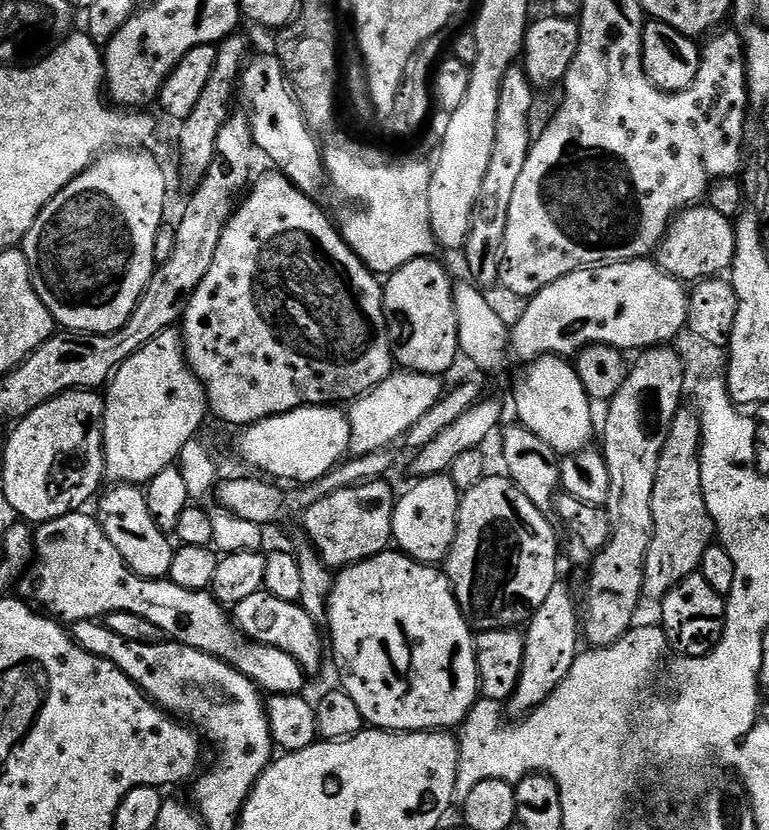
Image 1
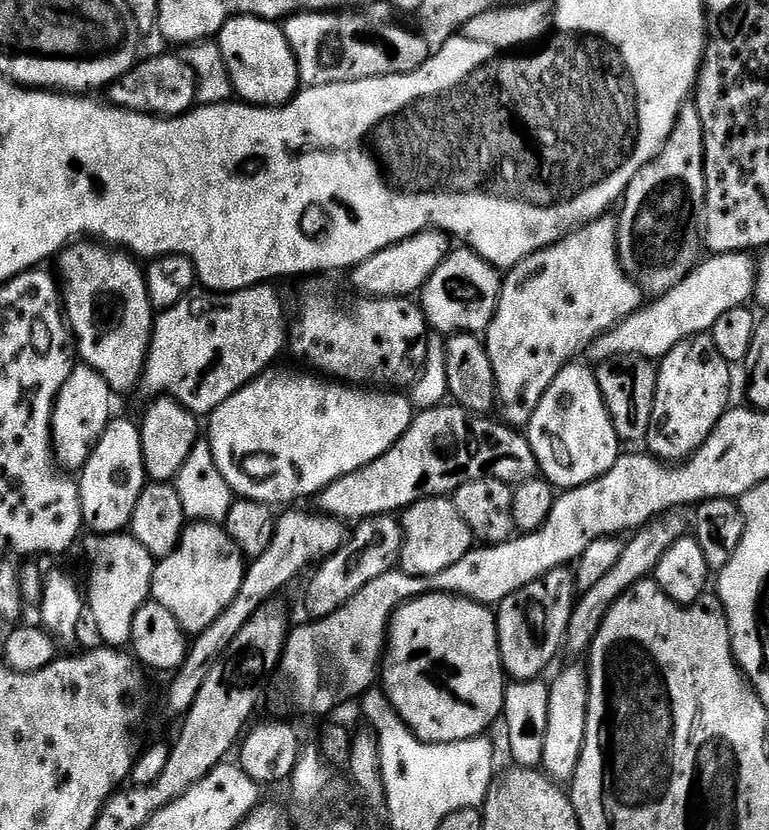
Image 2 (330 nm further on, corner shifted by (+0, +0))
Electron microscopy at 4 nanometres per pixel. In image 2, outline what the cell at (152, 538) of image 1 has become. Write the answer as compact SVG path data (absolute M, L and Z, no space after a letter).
M134 419L108 421L108 429L100 435L86 466L79 473L80 501L84 527L89 533L104 536L123 533L131 525L134 508L146 483L140 425Z

